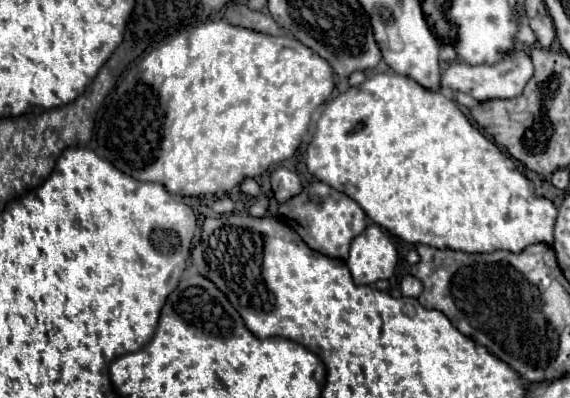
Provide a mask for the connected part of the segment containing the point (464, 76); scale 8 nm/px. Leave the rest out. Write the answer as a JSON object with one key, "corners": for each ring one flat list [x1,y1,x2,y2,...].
{"corners":[[514,50,506,54,506,58,494,62,494,64,466,64,466,62,452,62,446,70,440,74,440,84,446,88,454,88,460,92,472,94,476,100,488,100,488,98,514,98,518,92,522,92,526,80,532,76,532,62,530,56,522,50]]}

